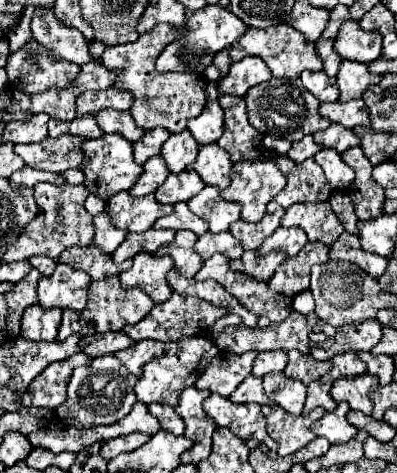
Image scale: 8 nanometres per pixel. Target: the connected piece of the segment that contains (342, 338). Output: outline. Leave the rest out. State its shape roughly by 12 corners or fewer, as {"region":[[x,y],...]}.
{"region":[[363,320],[339,328],[329,350],[313,348],[317,360],[347,350],[371,350],[381,340],[381,324]]}

